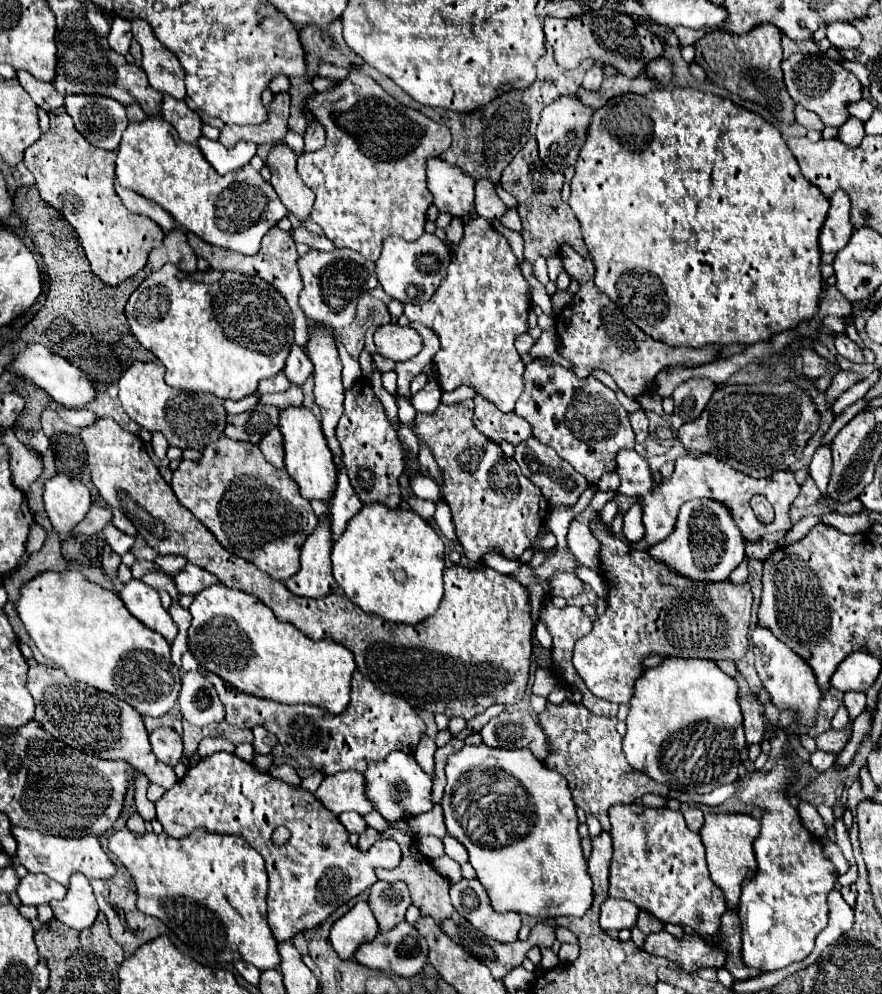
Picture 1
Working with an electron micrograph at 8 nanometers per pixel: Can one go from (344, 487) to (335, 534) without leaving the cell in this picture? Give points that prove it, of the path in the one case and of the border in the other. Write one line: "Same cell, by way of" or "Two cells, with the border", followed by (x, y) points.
Same cell, by way of (339, 511)

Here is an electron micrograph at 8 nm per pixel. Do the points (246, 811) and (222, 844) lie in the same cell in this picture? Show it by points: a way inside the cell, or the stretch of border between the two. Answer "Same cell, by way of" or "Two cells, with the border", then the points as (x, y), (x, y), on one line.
Two cells, with the border (169, 835), (174, 837), (174, 839), (183, 839), (190, 835), (192, 831), (202, 828), (217, 834), (231, 833), (242, 836), (262, 855), (268, 875)

